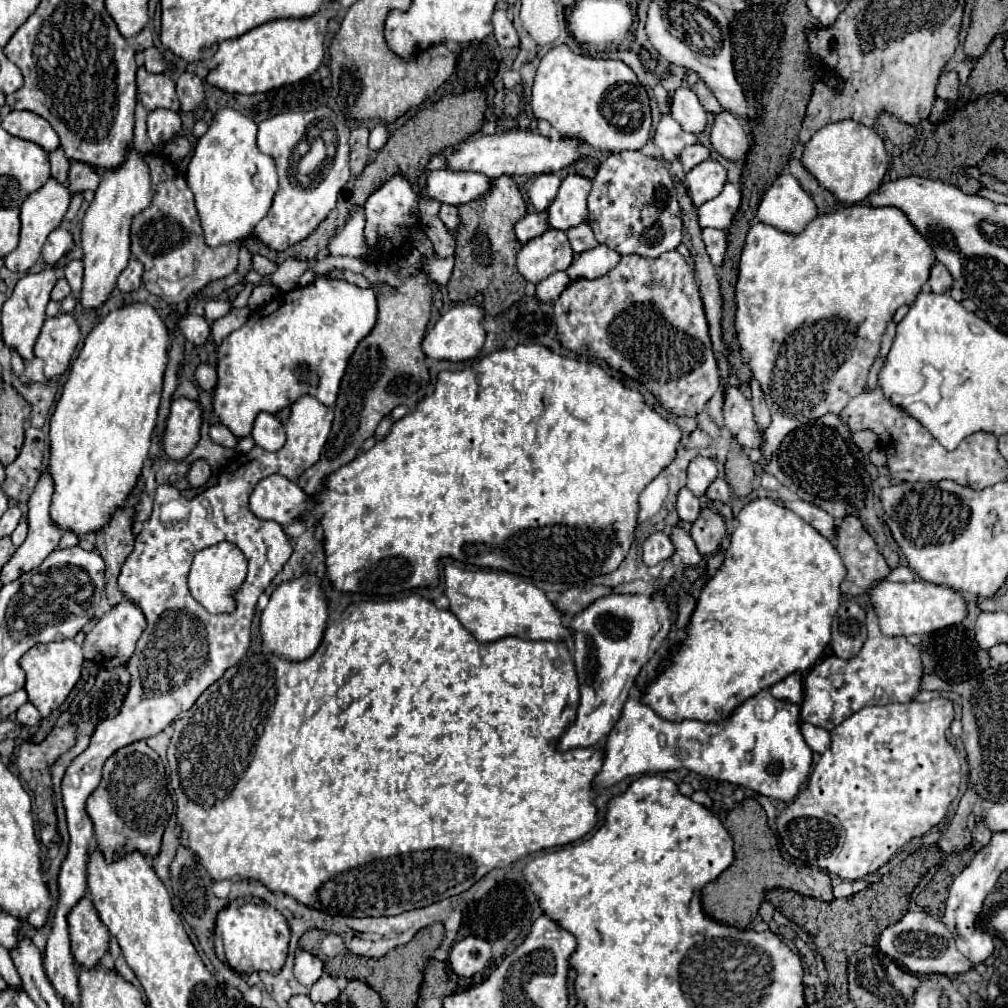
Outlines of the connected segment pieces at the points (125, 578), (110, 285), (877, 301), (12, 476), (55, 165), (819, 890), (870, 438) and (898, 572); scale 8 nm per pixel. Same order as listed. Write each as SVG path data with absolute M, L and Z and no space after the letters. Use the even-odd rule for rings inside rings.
M312 397L296 401L290 411L290 419L284 423L286 445L280 451L266 453L256 445L250 453L238 455L222 471L214 487L190 501L182 499L176 487L160 485L156 489L152 517L136 535L134 551L122 565L118 587L126 599L138 603L148 619L148 627L136 645L136 653L126 663L132 679L120 713L96 727L90 747L72 761L62 779L62 801L66 809L70 845L58 873L60 895L44 951L44 969L56 993L70 1003L78 1003L78 965L70 947L66 915L86 893L86 857L94 837L94 827L86 813L86 799L98 787L102 765L112 753L134 741L154 737L170 723L180 719L202 695L202 691L206 691L224 675L228 667L236 665L246 655L250 647L250 625L256 601L292 555L292 545L282 531L282 525L276 521L258 519L248 507L248 497L256 483L272 473L280 473L290 481L296 481L308 467L312 467L320 459L334 419L332 409ZM170 499L178 499L190 509L188 521L178 531L164 529L158 521L160 505ZM222 541L234 543L244 553L248 559L248 577L238 591L238 609L228 615L212 615L204 611L204 607L200 607L190 595L188 571L198 551Z
M134 149L128 151L128 159L116 171L106 171L96 189L96 197L90 203L84 221L82 221L82 249L84 249L84 283L80 305L84 311L98 309L110 299L112 289L116 287L118 275L126 269L130 259L130 235L128 227L132 217L144 211L150 203L150 175L148 167L142 161L142 155Z
M848 205L840 211L818 215L796 235L766 223L752 225L736 283L736 335L742 357L760 381L772 413L772 423L764 431L766 447L758 461L762 469L790 431L826 413L840 415L850 399L860 395L868 369L880 351L886 325L898 307L916 301L934 265L934 249L898 207Z
M28 427L20 455L16 457L14 463L6 467L6 481L2 487L8 499L18 503L20 507L26 507L28 497L36 487L36 481L42 473L44 451L46 451L46 437L42 429Z
M56 149L56 151L50 153L50 167L52 167L52 177L58 183L66 183L70 163L68 163L68 159L64 159L64 151L62 149Z
M750 797L736 805L728 813L724 827L734 839L736 857L732 867L728 867L718 879L714 879L702 889L702 909L710 919L728 927L746 929L750 921L756 917L760 903L764 901L764 895L776 887L790 889L806 897L832 901L832 883L826 871L820 871L818 867L796 867L780 855L778 841L766 823L766 813L762 805L756 799Z
M856 431L856 433L852 433L852 441L854 441L864 453L872 451L872 449L878 445L878 439L876 439L876 435L874 435L872 431Z
M900 565L900 567L896 567L886 579L880 579L880 581L874 581L872 585L870 585L870 589L874 589L876 585L880 585L882 581L894 581L894 583L900 583L900 581L912 581L914 579L914 573L908 569L908 567L904 567L904 565Z

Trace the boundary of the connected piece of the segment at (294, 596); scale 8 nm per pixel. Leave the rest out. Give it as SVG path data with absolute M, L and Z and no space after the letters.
M314 573L284 581L270 595L268 605L262 611L262 617L260 617L262 643L272 653L284 655L284 659L296 659L296 661L308 659L308 655L312 655L322 641L322 631L326 629L328 613L330 609L322 589L322 581Z

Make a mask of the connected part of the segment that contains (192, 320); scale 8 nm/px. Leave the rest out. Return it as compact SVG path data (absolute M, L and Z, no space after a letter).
M188 313L184 319L178 319L178 329L194 345L206 345L210 335L210 327L204 321L204 317L198 317L192 313Z

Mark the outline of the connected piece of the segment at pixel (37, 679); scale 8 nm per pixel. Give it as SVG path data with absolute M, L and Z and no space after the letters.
M72 639L54 641L54 643L40 643L22 655L20 667L26 673L24 689L28 691L30 703L40 711L42 717L48 717L54 709L58 709L66 701L68 693L74 689L74 685L80 679L82 665L84 665L82 647L78 643L74 643Z

